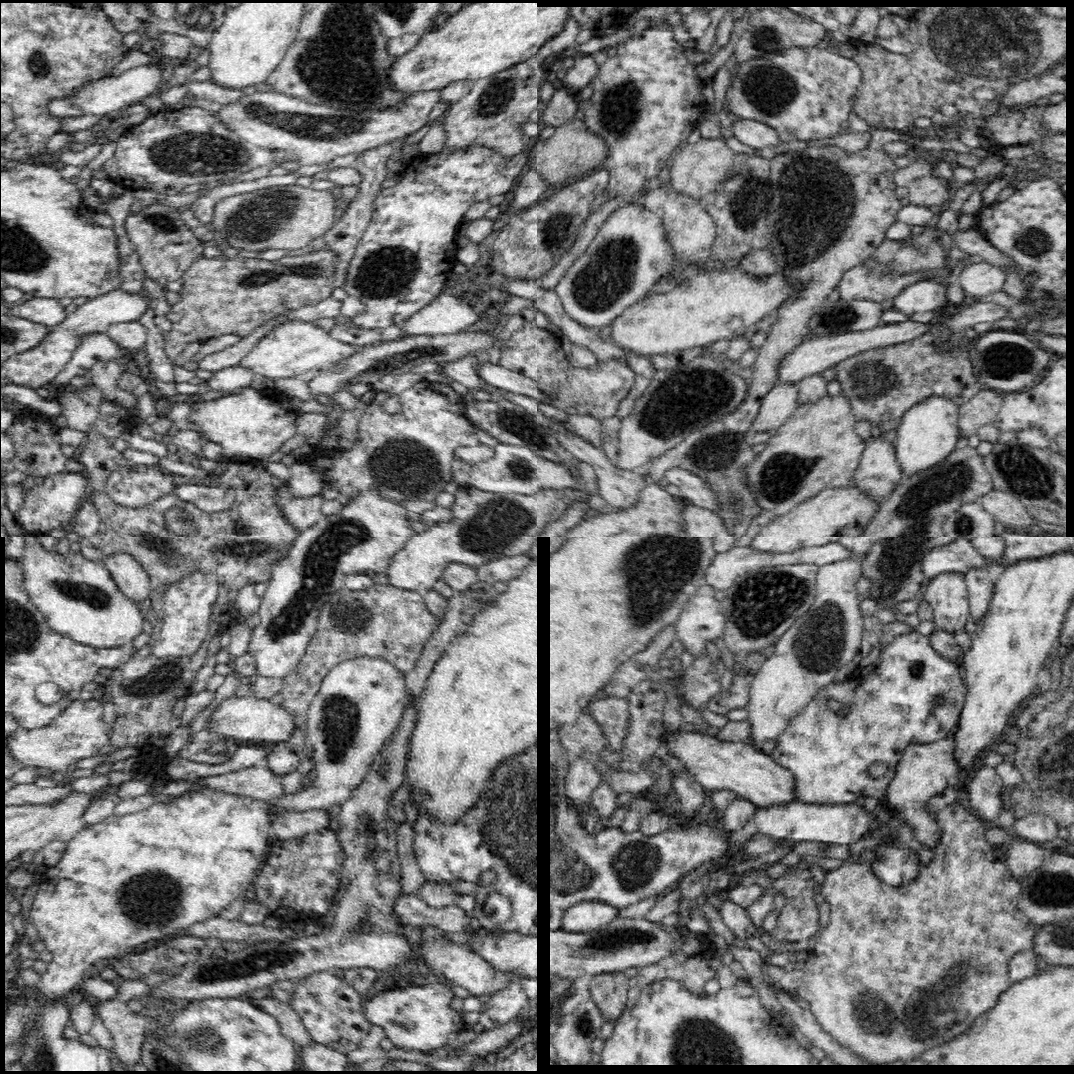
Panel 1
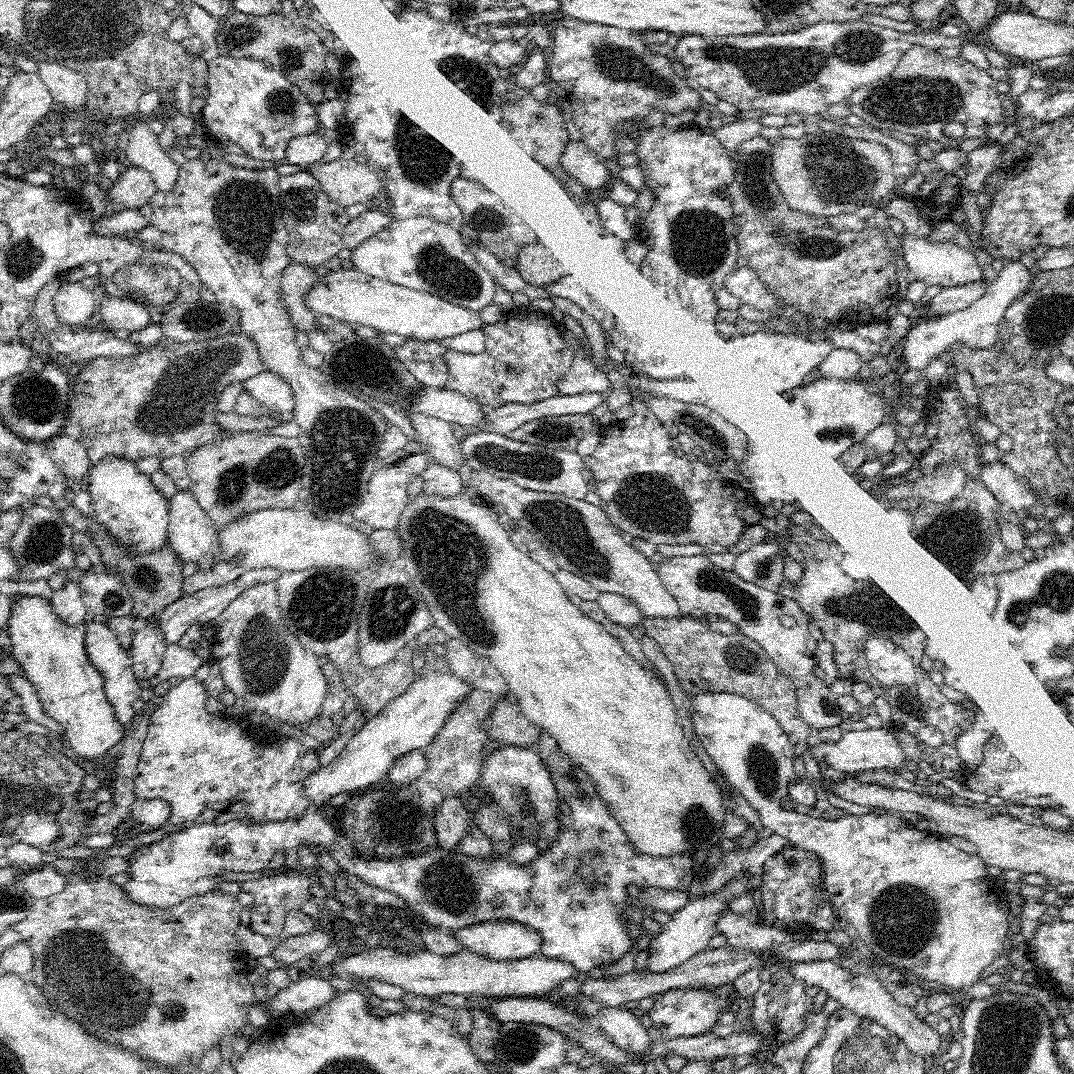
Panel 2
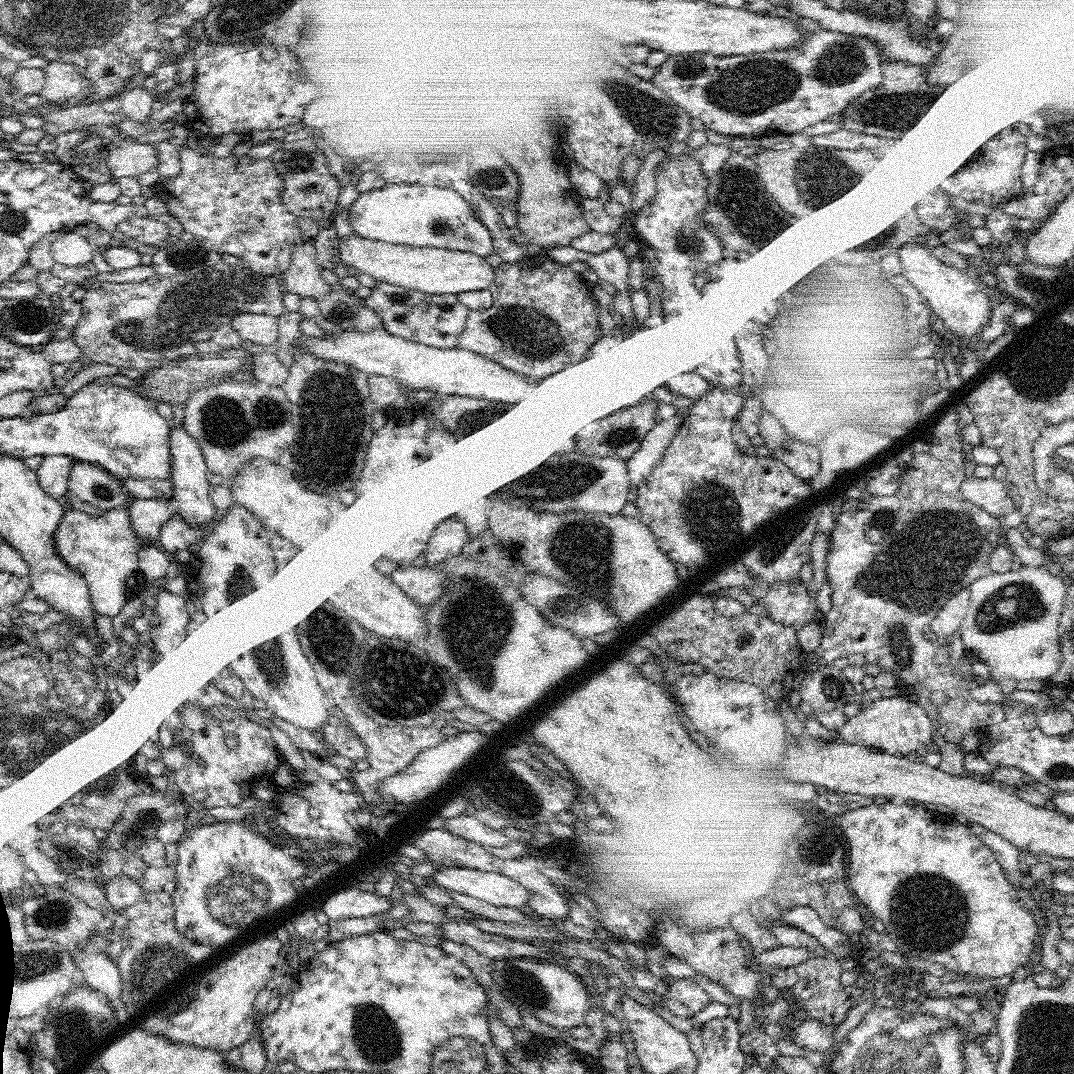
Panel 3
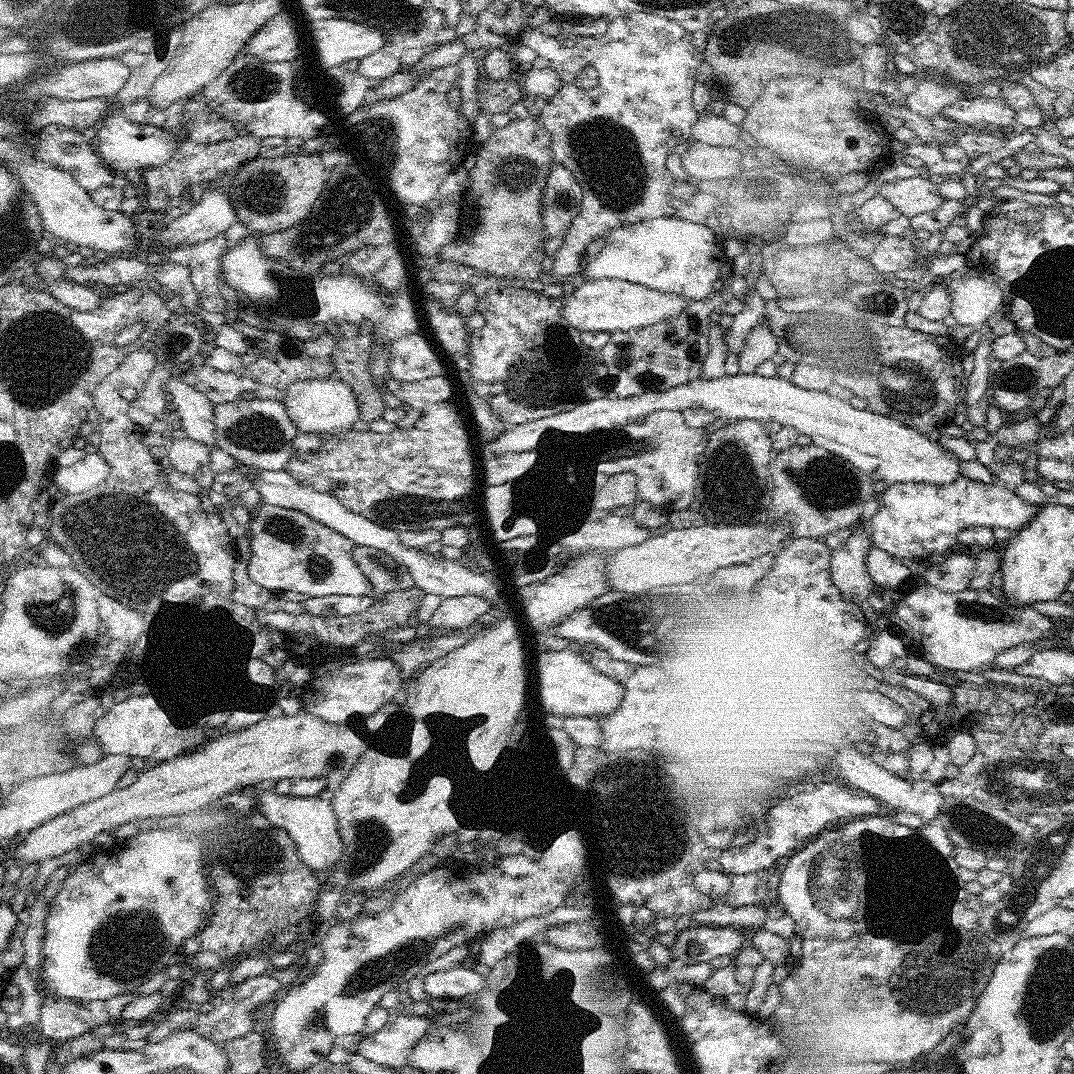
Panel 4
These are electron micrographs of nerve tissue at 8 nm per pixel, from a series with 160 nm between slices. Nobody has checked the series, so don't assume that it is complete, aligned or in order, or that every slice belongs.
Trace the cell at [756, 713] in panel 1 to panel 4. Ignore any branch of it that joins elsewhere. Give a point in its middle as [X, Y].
[797, 616]

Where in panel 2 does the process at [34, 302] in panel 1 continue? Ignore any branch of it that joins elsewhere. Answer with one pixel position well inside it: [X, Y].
[977, 327]

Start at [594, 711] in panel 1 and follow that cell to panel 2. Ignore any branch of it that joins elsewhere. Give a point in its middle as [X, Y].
[384, 822]

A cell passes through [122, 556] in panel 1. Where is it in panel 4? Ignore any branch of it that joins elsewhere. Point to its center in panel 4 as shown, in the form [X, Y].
[123, 626]

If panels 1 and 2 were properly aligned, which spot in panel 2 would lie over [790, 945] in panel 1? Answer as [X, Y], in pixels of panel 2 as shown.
[267, 955]

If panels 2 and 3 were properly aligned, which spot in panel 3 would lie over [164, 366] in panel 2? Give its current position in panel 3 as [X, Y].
[161, 298]

